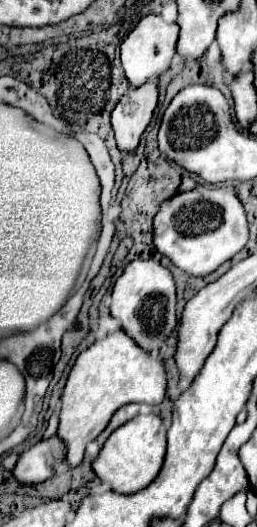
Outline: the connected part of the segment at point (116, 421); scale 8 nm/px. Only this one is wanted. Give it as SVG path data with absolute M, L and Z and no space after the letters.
M126 404L126 406L122 406L116 414L114 414L114 418L110 420L110 424L106 426L106 430L98 436L98 444L102 446L104 444L104 440L114 432L114 428L118 428L118 426L122 426L122 424L126 424L128 420L132 420L136 414L138 414L138 410L140 410L140 406L138 404Z

